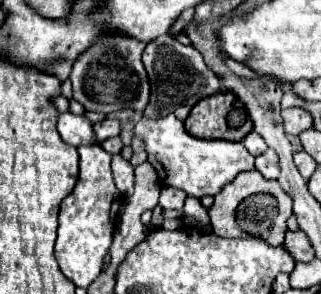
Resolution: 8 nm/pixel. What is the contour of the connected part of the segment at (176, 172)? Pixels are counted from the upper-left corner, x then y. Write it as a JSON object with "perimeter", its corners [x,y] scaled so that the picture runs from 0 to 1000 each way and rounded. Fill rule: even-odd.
{"perimeter":[[[517,388],[498,401],[442,401],[417,429],[417,463],[449,483],[461,517],[461,551],[486,571],[492,612],[517,633],[561,639],[586,653],[586,667],[629,673],[642,660],[679,660],[710,619],[735,605],[735,592],[791,571],[791,531],[748,490],[710,476],[629,476],[592,463],[573,435],[573,415],[542,388]]]}

